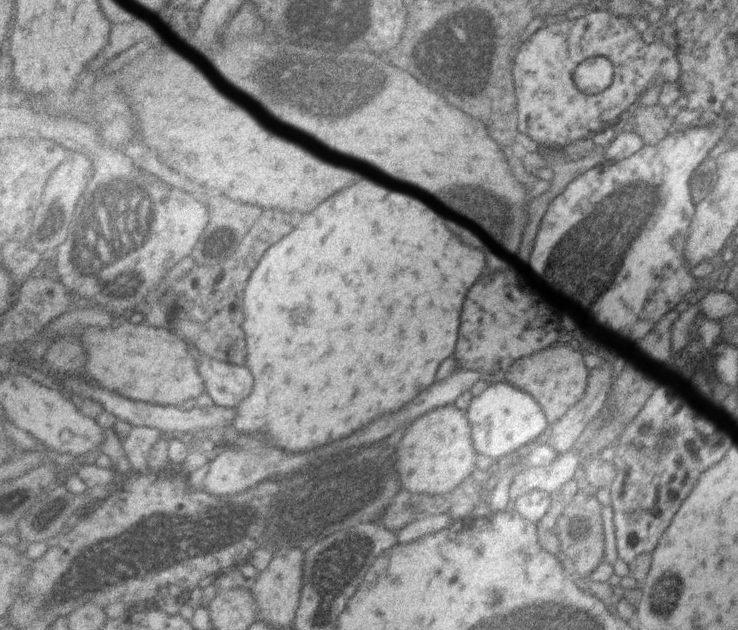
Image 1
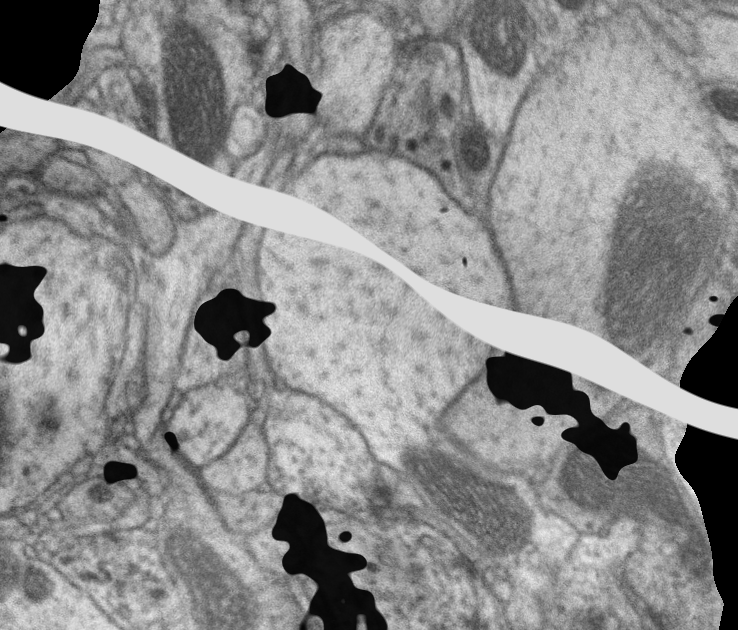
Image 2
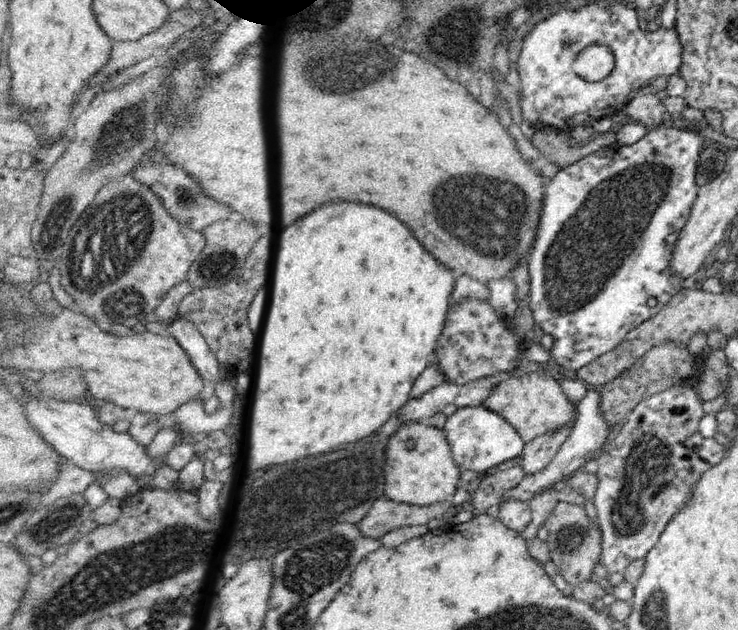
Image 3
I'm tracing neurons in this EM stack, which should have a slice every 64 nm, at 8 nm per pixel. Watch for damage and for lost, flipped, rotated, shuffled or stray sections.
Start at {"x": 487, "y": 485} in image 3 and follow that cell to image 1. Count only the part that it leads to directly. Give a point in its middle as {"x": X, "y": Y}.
{"x": 544, "y": 456}

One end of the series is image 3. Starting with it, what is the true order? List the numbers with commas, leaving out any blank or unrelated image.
3, 1, 2

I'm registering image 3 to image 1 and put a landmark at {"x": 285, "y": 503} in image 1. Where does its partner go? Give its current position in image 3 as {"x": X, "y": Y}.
{"x": 259, "y": 503}

